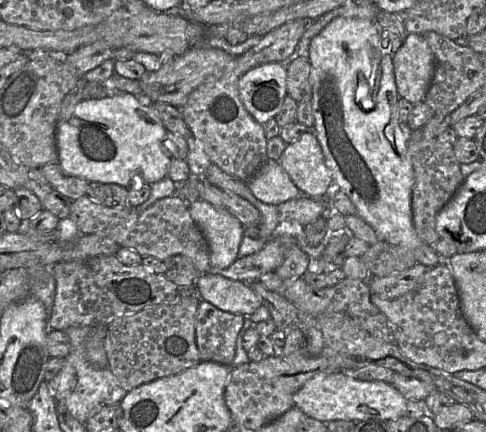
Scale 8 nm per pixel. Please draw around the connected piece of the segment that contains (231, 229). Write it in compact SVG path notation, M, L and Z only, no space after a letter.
M206 201L188 203L188 208L208 242L211 266L229 267L238 258L244 225L227 211Z

